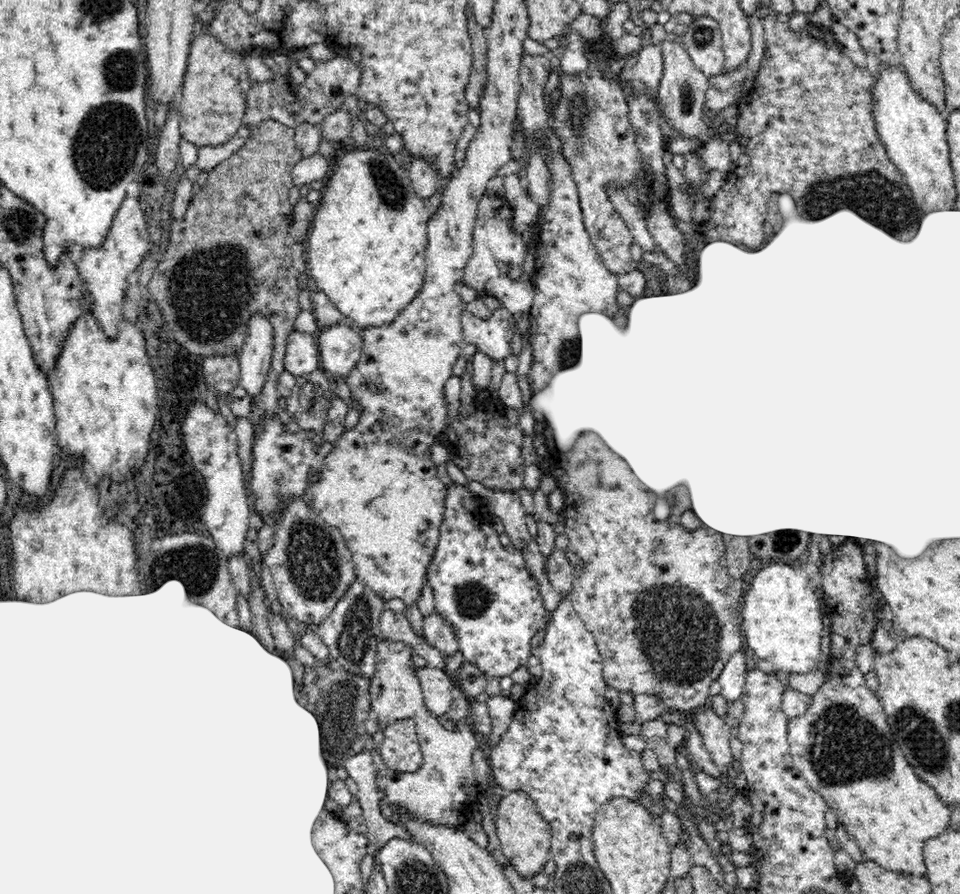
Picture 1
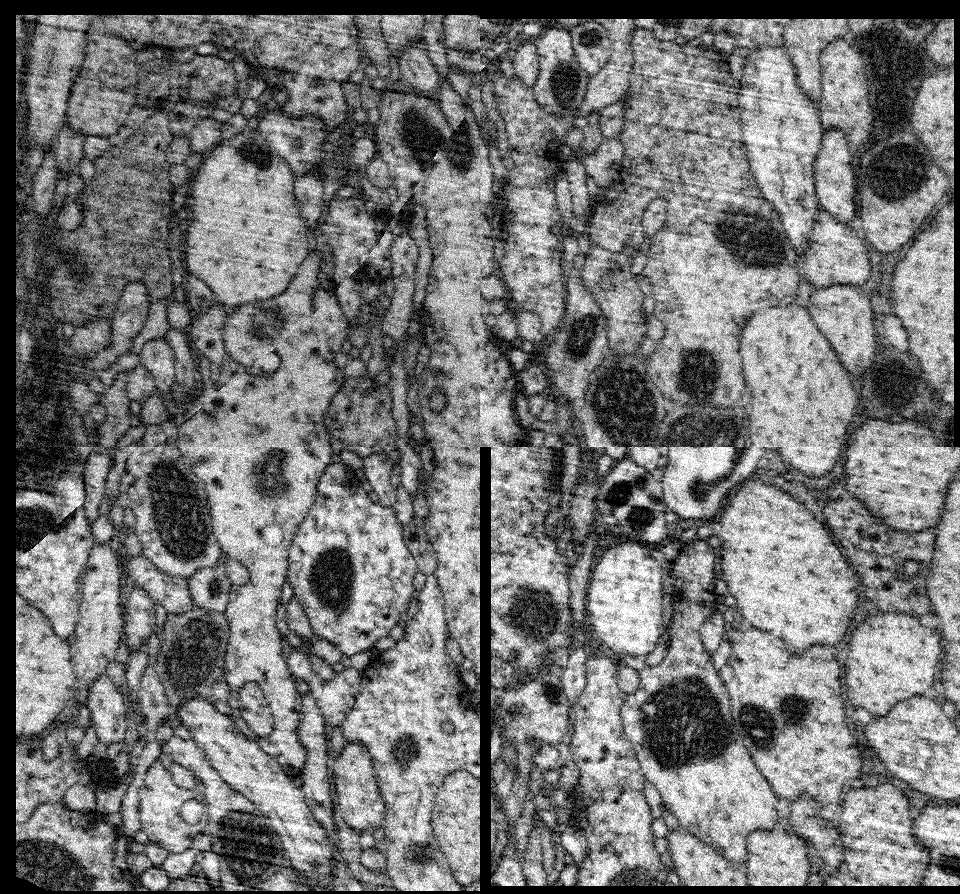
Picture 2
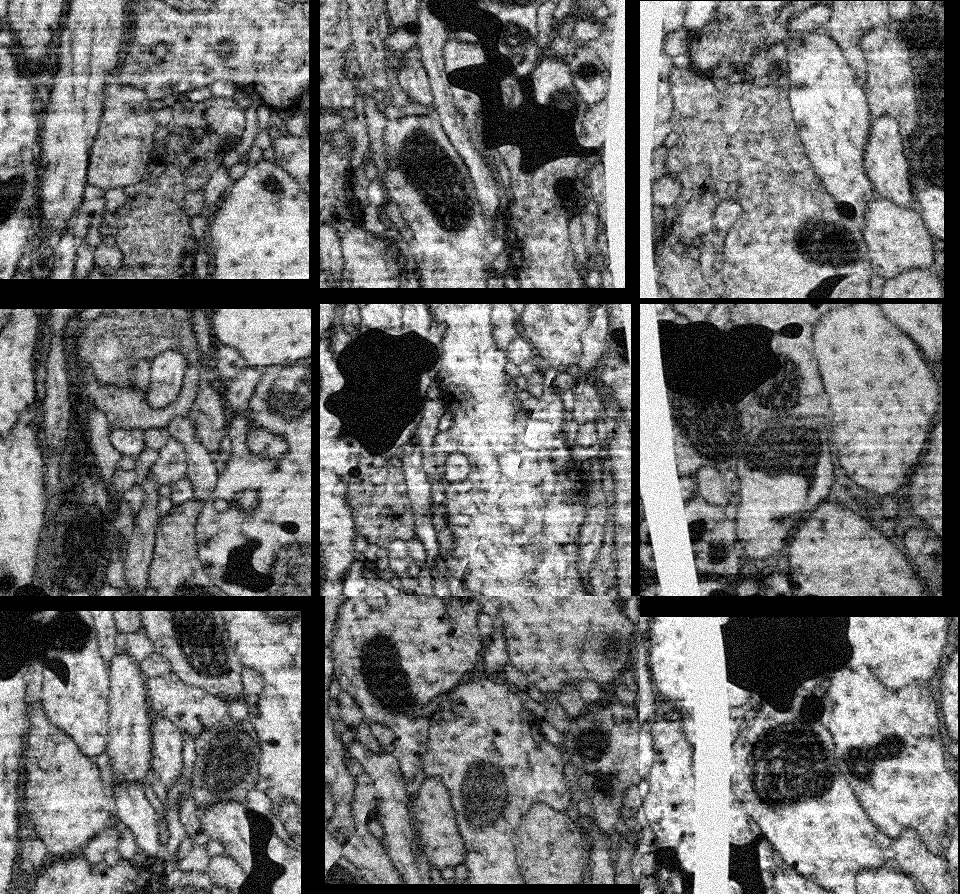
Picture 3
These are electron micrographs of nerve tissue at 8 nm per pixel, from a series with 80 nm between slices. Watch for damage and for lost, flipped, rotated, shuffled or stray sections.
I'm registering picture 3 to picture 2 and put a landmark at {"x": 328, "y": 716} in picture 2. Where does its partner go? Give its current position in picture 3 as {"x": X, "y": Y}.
{"x": 405, "y": 762}

